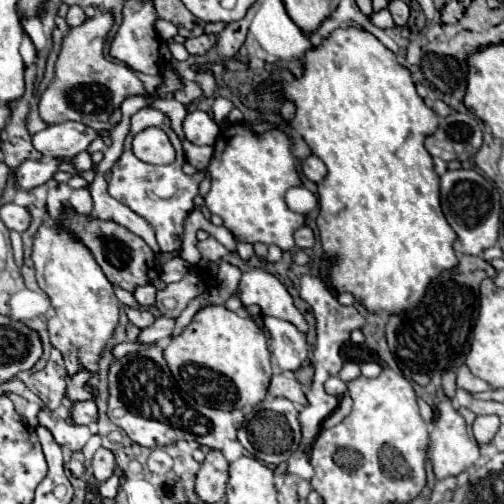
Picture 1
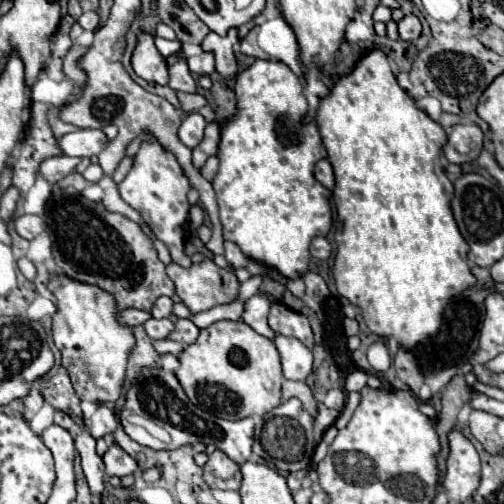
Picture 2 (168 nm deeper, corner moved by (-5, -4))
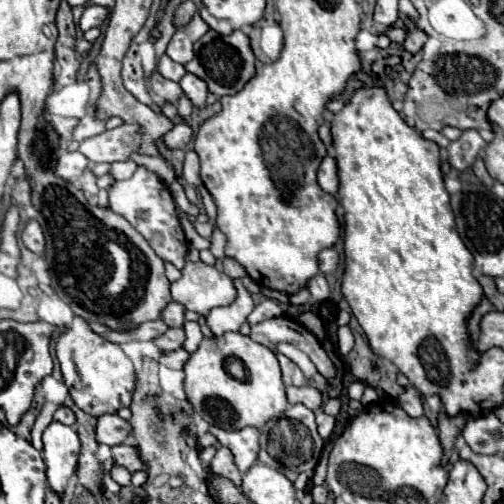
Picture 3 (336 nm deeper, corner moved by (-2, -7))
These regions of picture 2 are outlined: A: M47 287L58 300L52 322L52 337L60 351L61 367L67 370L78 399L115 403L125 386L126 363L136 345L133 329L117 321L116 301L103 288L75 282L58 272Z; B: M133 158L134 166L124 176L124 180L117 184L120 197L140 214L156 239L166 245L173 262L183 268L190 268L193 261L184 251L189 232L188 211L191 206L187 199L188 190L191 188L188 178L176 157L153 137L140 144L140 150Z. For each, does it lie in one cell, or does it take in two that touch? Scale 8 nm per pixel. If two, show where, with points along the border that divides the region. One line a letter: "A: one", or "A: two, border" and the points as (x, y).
A: one
B: one

